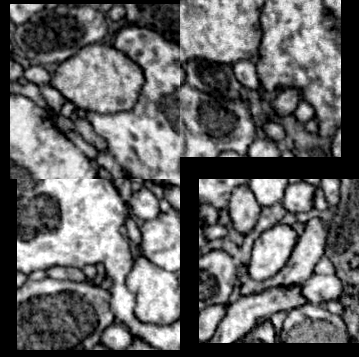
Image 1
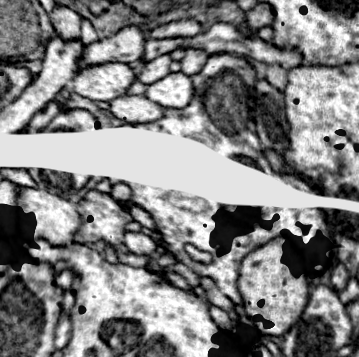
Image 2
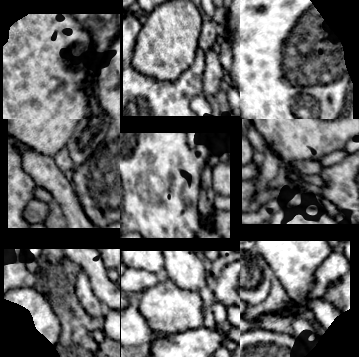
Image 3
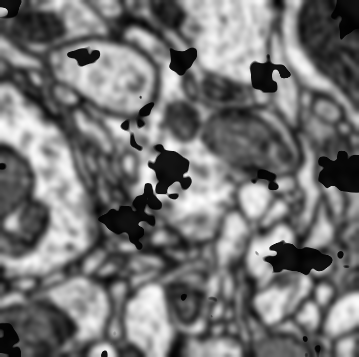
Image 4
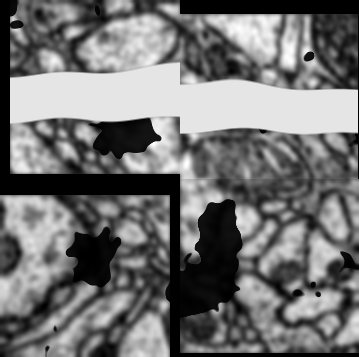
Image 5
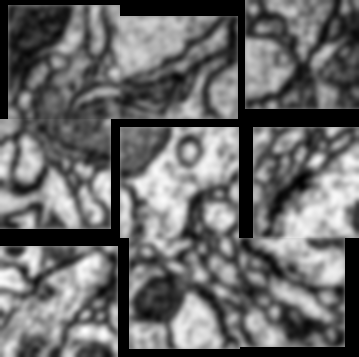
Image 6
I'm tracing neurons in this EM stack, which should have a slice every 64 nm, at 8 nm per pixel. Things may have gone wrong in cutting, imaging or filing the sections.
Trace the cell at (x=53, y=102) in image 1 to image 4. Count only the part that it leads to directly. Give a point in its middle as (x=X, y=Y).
(x=64, y=94)

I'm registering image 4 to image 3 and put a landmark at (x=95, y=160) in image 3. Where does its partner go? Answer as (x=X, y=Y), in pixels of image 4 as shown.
(x=240, y=118)

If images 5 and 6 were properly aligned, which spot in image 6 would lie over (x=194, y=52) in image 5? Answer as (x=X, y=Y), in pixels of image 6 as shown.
(x=186, y=84)

